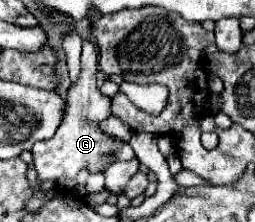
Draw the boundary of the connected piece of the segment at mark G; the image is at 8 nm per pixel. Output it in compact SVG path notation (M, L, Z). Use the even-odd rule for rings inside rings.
M84 41L82 45L82 71L78 75L78 81L70 85L66 99L64 99L64 121L60 123L58 131L48 141L38 141L32 147L34 157L34 169L38 173L36 187L40 187L46 181L60 181L60 179L74 179L84 167L90 173L104 173L108 165L116 161L128 161L134 157L132 147L128 147L124 141L104 133L100 129L100 121L108 119L112 115L112 99L104 93L100 93L100 87L96 83L98 73L98 49L94 41Z

